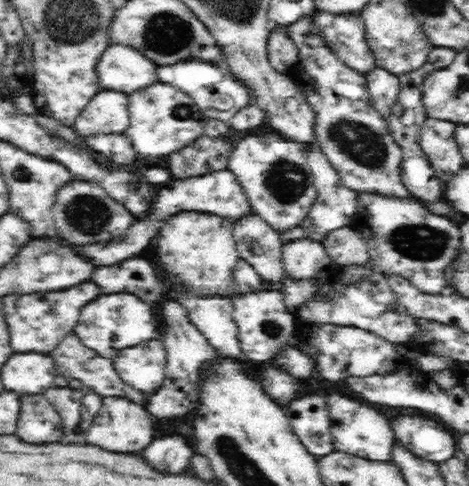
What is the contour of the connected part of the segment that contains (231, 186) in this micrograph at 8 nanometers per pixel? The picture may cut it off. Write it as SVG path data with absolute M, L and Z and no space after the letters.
M228 168L201 176L173 178L169 182L165 182L163 188L157 188L157 194L151 202L149 212L141 218L137 218L136 222L123 235L113 241L85 245L81 250L87 256L91 256L95 260L95 264L99 264L99 266L117 264L121 260L127 260L127 258L143 252L149 246L149 242L157 236L157 232L165 226L165 222L171 216L180 215L184 211L203 212L223 216L226 220L237 220L239 216L245 216L252 210L237 177Z

